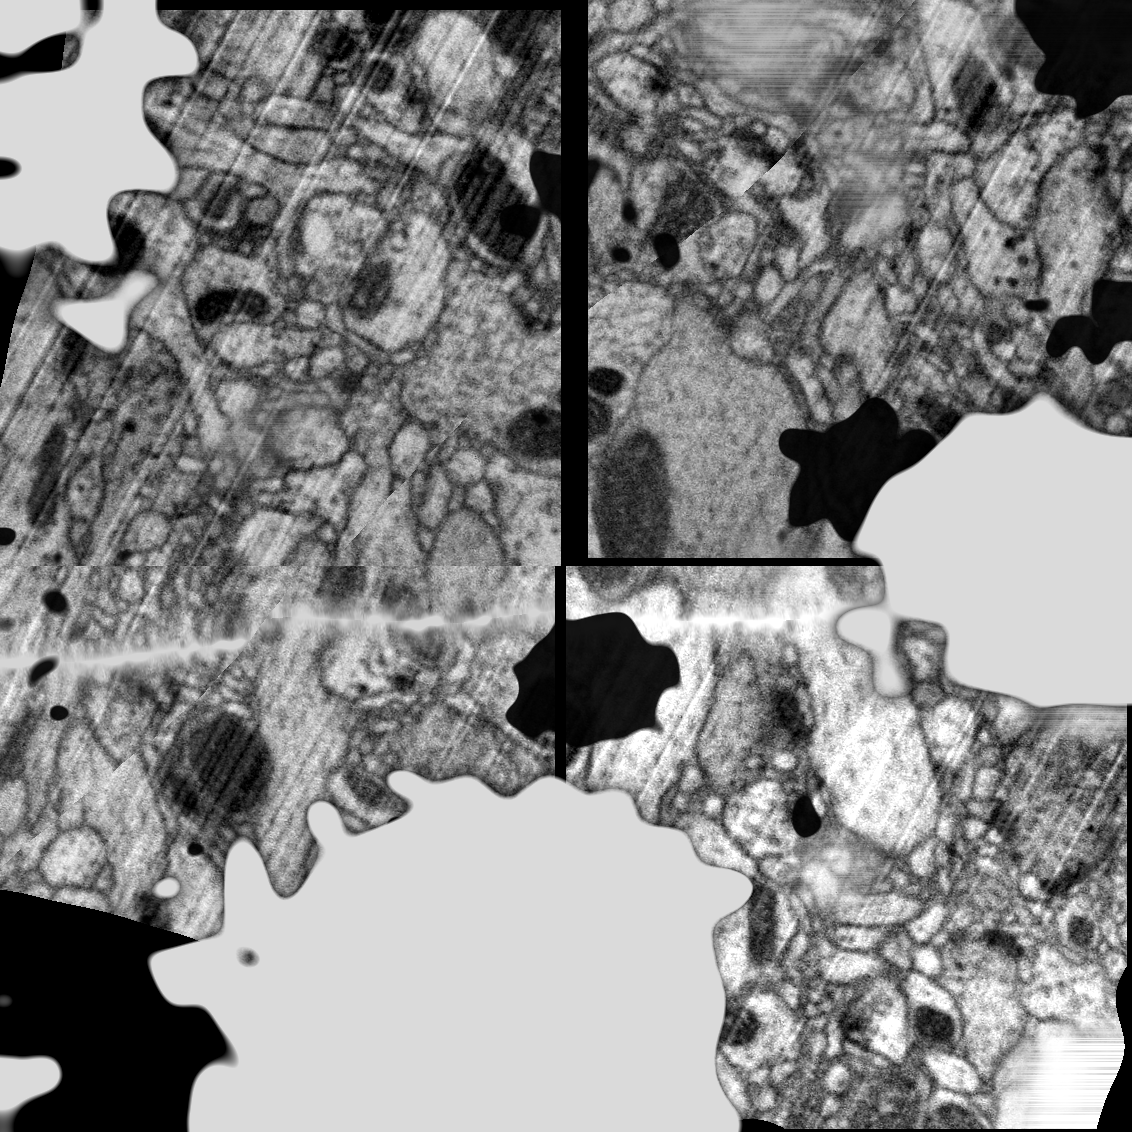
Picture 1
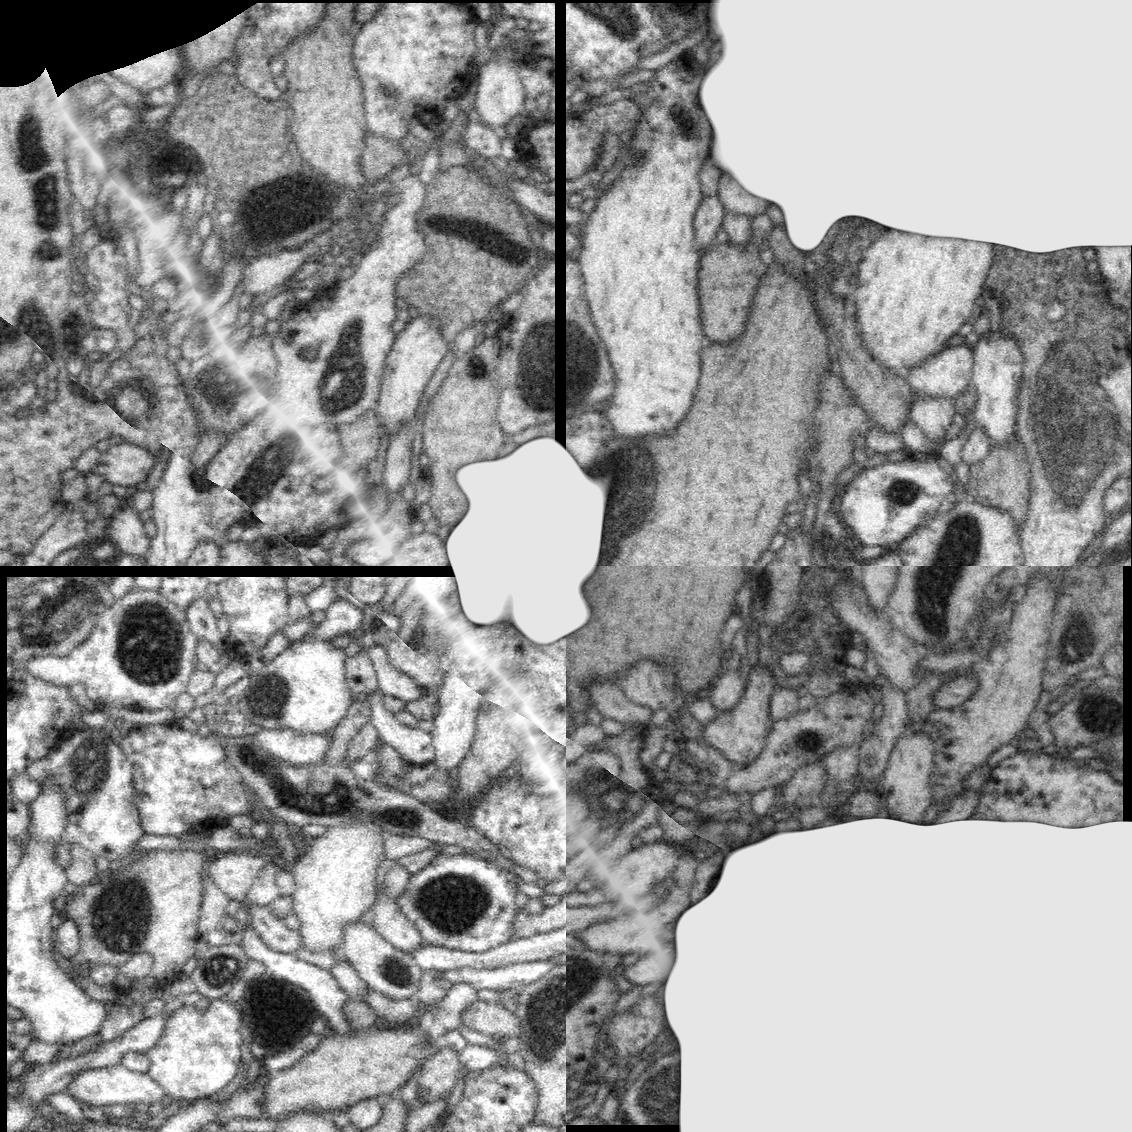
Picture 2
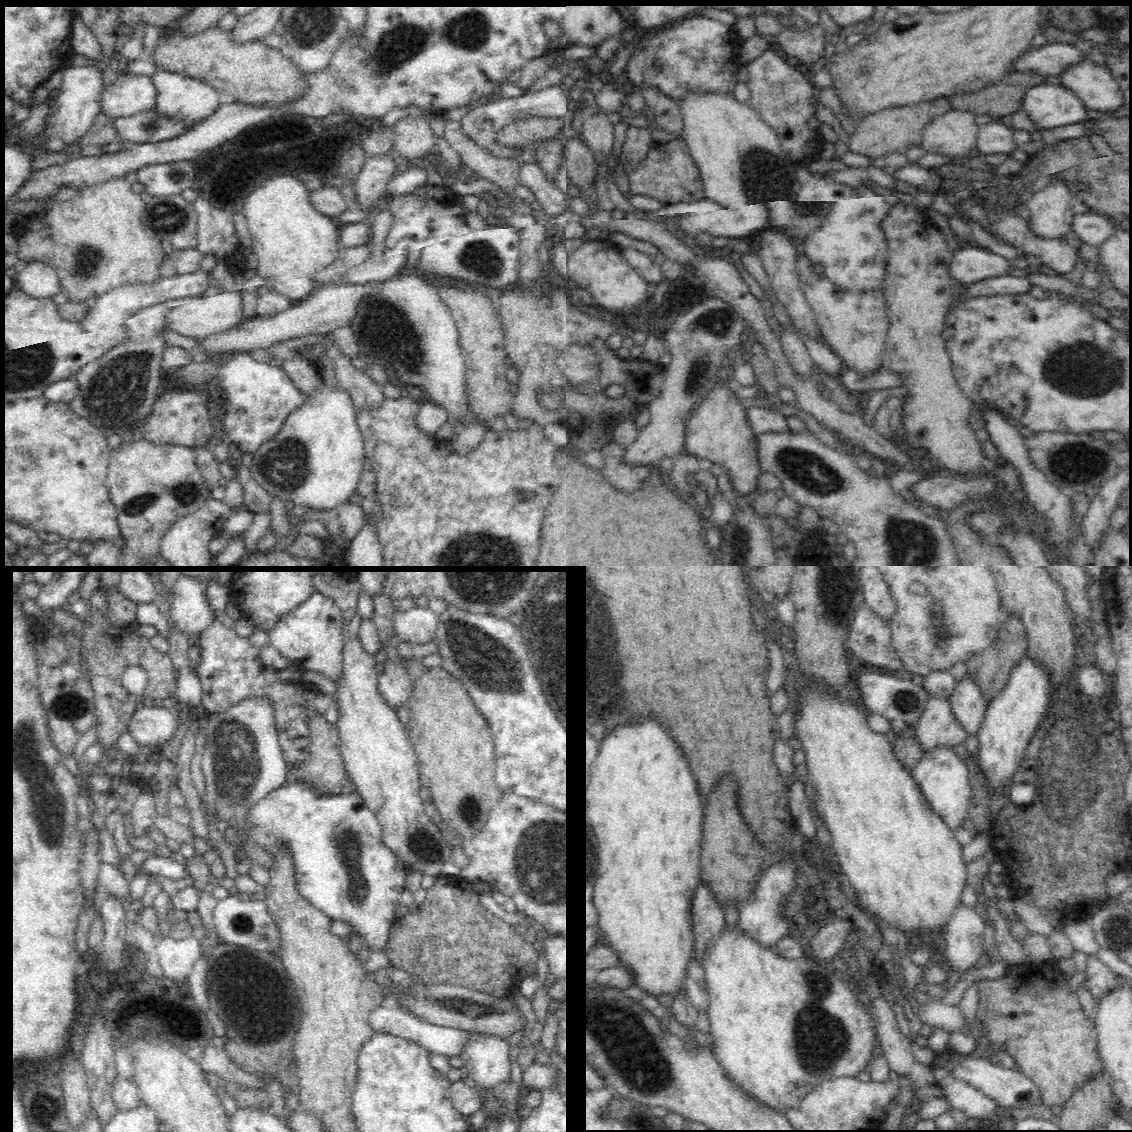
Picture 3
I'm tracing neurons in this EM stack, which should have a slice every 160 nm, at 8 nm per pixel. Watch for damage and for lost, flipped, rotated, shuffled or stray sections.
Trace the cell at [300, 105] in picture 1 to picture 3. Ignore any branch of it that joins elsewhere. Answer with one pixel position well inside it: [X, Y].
[121, 386]

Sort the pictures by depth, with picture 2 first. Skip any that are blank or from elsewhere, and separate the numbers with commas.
2, 3, 1

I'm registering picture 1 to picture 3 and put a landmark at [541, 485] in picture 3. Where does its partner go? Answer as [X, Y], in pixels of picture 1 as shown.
[652, 357]

